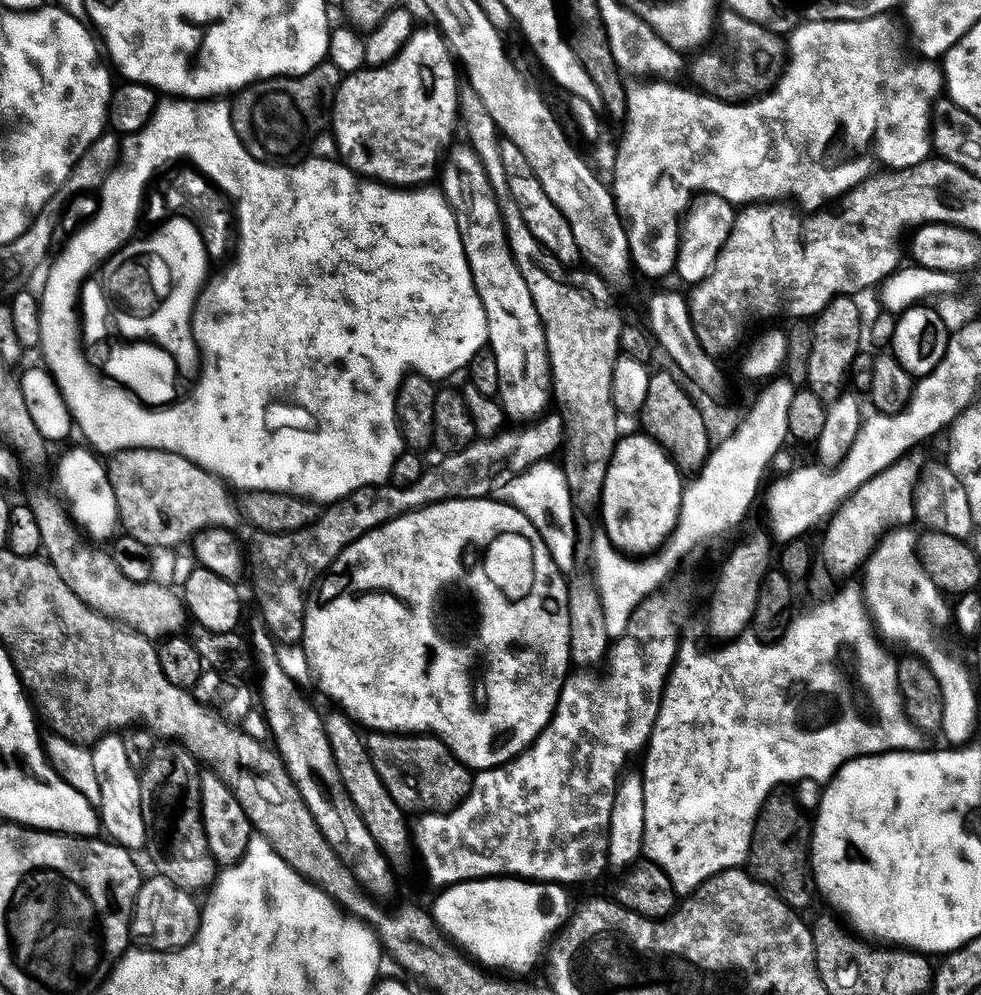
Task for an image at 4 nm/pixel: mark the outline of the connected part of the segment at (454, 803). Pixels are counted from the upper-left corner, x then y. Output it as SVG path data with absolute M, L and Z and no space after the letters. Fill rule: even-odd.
M376 734L370 740L372 760L389 794L405 810L411 808L455 809L472 795L473 769L467 768L443 740L431 734ZM392 748L408 748L397 755L400 768L392 768Z

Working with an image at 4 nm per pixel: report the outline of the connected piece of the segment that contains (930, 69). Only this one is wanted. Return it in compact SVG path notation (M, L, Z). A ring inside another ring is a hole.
M932 62L915 63L908 71L912 76L912 84L920 84L920 88L908 88L904 96L900 96L900 104L896 100L888 100L888 112L884 112L884 120L880 120L880 148L885 158L884 166L891 171L910 169L931 159L934 149L932 146L932 121L934 107L938 94L943 93L946 81L939 65Z

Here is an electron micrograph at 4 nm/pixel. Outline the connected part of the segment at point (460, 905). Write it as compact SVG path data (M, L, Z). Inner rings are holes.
M485 878L466 880L462 884L451 885L439 893L436 905L430 911L436 919L441 932L475 963L485 970L495 970L500 974L517 972L517 977L524 978L527 972L541 967L546 953L554 940L560 935L565 925L574 915L572 896L563 884L551 882L533 882L519 878Z

